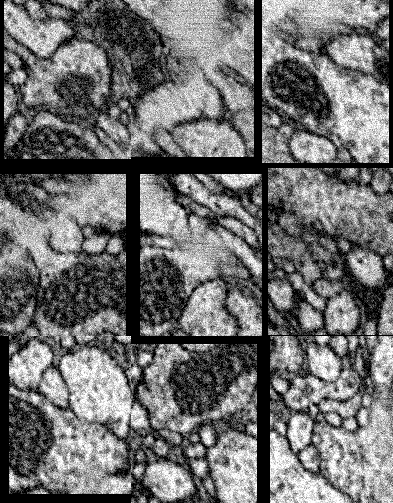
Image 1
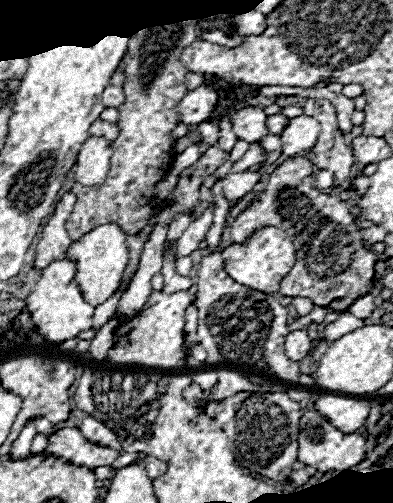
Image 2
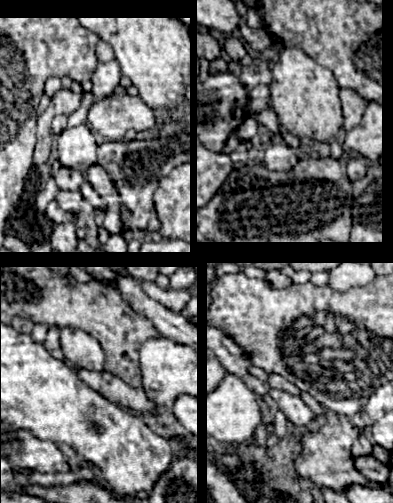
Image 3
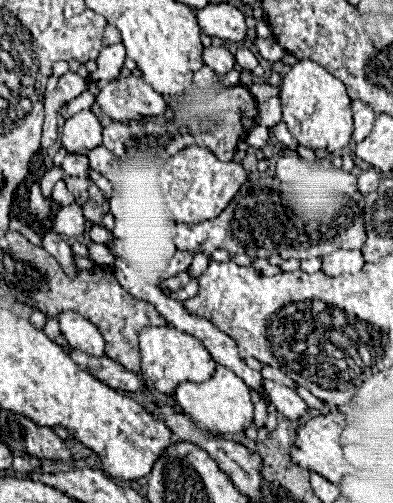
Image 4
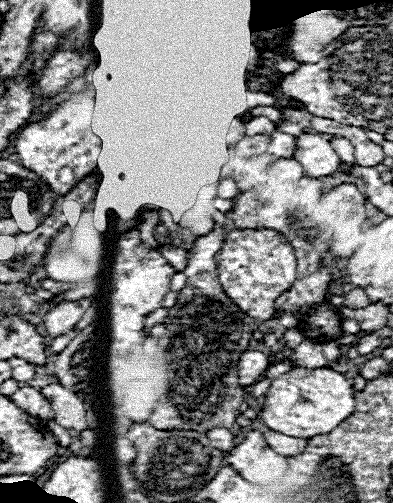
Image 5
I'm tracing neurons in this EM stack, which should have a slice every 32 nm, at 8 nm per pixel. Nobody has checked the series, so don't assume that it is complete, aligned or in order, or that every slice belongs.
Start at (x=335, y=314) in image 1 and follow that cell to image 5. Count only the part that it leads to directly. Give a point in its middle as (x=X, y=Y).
(x=254, y=146)

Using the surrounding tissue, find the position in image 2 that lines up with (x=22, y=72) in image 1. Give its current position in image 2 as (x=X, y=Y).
(x=40, y=424)

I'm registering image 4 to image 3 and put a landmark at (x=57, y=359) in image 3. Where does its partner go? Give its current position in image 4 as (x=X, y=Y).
(x=56, y=344)

